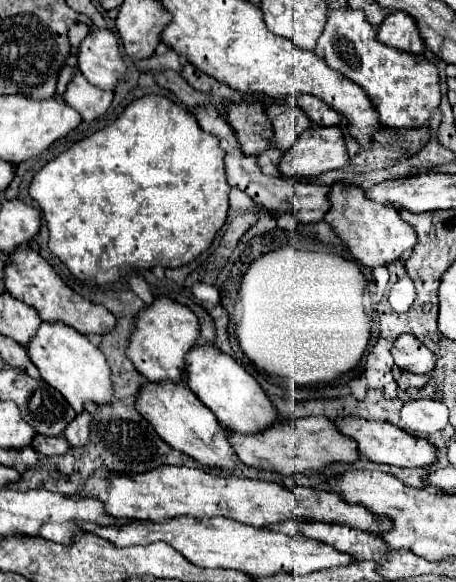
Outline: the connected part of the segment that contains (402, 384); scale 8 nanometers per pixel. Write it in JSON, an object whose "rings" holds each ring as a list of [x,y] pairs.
{"rings":[[[393,367],[393,377],[395,377],[399,389],[403,389],[403,391],[407,391],[407,389],[421,389],[429,381],[427,375],[407,373],[407,371],[401,371],[399,367]]]}

